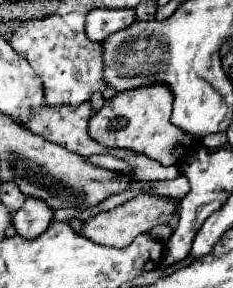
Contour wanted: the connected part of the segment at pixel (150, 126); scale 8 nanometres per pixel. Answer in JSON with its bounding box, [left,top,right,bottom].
[88,86,200,166]

